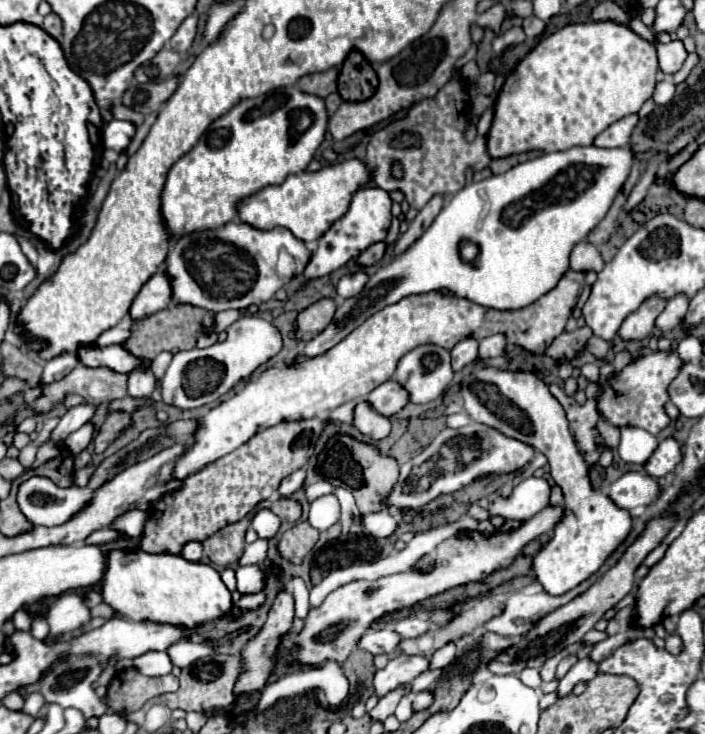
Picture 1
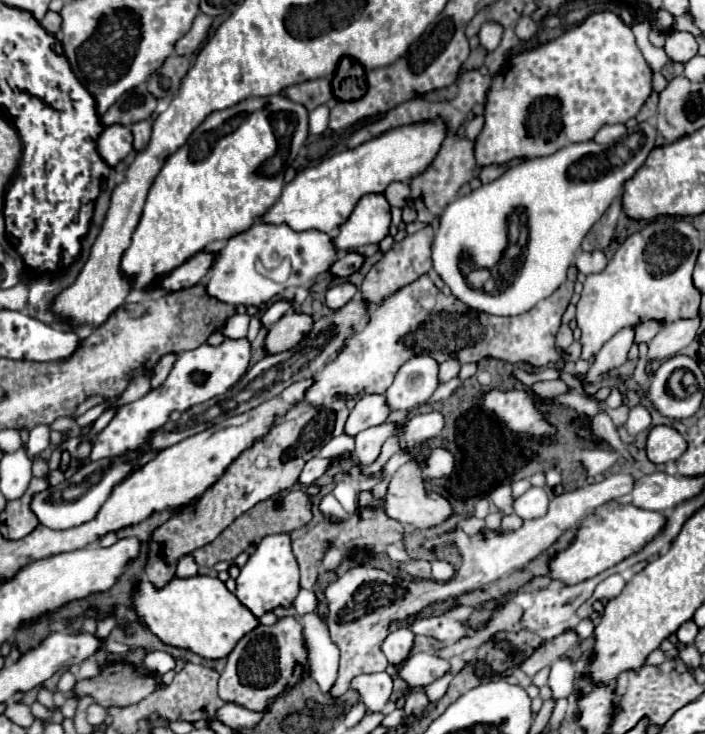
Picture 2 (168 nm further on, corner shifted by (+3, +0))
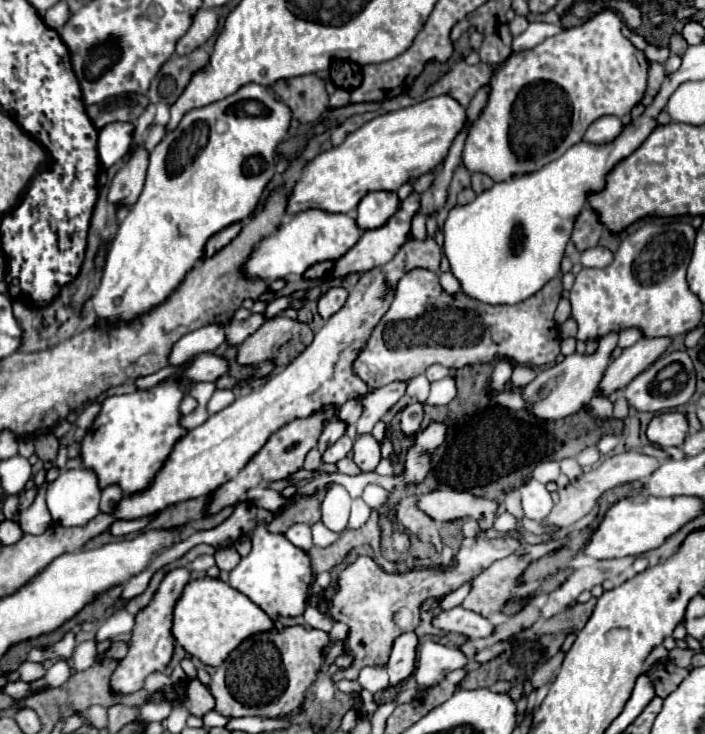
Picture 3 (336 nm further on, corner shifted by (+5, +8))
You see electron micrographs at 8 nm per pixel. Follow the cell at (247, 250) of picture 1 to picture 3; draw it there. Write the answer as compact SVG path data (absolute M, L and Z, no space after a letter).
M305 209L301 213L286 214L283 218L283 225L269 237L265 237L257 247L253 249L253 255L249 257L245 265L247 277L261 277L265 281L275 281L279 277L287 277L291 273L303 275L311 265L321 261L335 261L357 239L361 237L361 229L357 221L345 213L327 213L321 209Z

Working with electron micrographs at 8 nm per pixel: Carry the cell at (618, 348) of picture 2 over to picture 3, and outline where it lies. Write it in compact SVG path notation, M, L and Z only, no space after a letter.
M609 333L599 339L599 349L593 355L579 355L573 353L565 357L561 363L541 369L537 377L523 387L521 397L525 399L525 411L529 411L539 421L557 421L565 419L573 413L577 413L581 407L589 405L589 401L595 397L597 385L601 381L601 375L605 373L605 367L609 365L611 351L617 347L617 333Z

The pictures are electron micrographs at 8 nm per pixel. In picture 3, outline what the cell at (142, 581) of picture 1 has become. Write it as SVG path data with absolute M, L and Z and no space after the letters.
M195 579L185 585L173 613L173 635L177 643L203 665L219 667L227 655L247 637L273 629L273 619L247 595L229 587L221 579Z

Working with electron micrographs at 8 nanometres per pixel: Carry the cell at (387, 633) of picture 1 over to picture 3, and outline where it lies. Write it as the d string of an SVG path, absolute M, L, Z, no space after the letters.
M405 633L395 639L393 651L391 651L391 657L387 663L391 687L409 679L411 673L415 671L415 649L417 649L417 635L415 633Z

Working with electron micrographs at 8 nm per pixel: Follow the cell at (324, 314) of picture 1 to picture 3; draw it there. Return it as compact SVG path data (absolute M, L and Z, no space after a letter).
M277 317L277 319L269 319L265 321L249 339L245 339L245 343L241 343L237 347L237 363L239 365L259 365L263 361L273 361L275 371L281 371L285 365L289 365L309 343L313 341L313 331L309 329L309 325L299 323L299 321L291 321L287 317Z

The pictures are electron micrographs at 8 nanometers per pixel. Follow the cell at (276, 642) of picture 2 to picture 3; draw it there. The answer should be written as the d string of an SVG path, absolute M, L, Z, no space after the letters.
M303 625L285 627L283 633L269 631L249 637L225 659L225 663L215 671L209 683L209 691L215 697L215 711L221 713L223 717L277 717L295 711L297 707L301 707L305 699L305 691L315 681L323 665L323 653L327 645L329 645L329 635L325 631L317 631Z

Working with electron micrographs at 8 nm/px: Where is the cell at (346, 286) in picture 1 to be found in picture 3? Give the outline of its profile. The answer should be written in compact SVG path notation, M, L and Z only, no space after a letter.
M333 287L327 293L323 293L319 297L319 315L323 319L329 319L331 315L335 315L347 301L347 291L343 287Z

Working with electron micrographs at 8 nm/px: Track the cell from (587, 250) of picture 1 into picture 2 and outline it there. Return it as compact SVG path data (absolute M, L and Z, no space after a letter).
M579 251L575 257L575 267L579 273L591 275L591 273L599 273L603 271L603 267L607 265L607 259L603 255L603 251Z

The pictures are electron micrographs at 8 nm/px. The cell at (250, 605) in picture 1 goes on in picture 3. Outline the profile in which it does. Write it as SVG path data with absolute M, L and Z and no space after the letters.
M257 525L251 531L253 549L241 563L229 573L229 585L243 595L247 595L255 605L259 605L269 617L299 617L303 615L309 599L309 589L313 585L313 569L309 555L287 541L281 533L269 533L265 525Z

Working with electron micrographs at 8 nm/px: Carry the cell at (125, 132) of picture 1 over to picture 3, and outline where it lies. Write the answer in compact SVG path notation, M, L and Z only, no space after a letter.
M109 123L99 131L99 141L97 141L97 153L103 169L109 169L117 161L121 161L133 141L133 123Z

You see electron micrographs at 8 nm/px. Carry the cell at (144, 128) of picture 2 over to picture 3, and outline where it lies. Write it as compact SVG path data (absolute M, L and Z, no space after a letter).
M137 149L133 157L113 177L107 201L115 209L129 209L135 205L145 183L147 163L149 163L149 153L145 149Z

